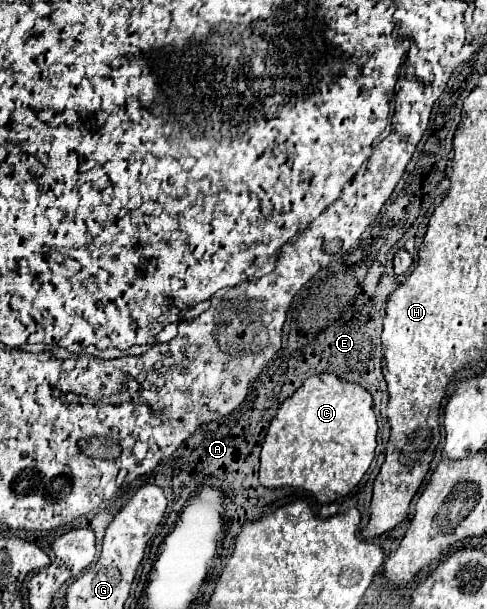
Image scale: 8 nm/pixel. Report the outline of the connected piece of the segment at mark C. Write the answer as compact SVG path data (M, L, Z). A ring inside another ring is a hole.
M335 374L311 376L279 406L277 414L271 418L269 430L261 444L259 480L265 488L301 488L311 492L319 504L333 502L355 488L367 472L375 454L375 436L377 420L373 414L371 394L357 394L355 382L341 380Z

